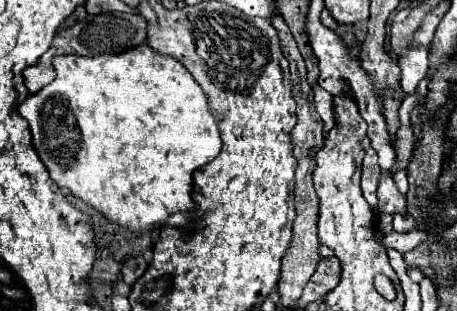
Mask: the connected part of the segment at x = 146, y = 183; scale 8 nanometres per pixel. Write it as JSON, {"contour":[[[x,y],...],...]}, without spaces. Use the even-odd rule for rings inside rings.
{"contour":[[[146,42],[140,46],[134,46],[134,50],[126,50],[120,54],[112,54],[112,56],[76,56],[76,54],[64,54],[64,56],[54,56],[52,58],[52,66],[56,72],[56,78],[44,86],[40,92],[30,94],[20,106],[18,112],[24,120],[28,120],[30,126],[30,134],[34,136],[34,148],[40,156],[40,160],[46,164],[50,178],[60,186],[60,188],[68,188],[78,200],[94,206],[98,212],[102,212],[108,220],[132,230],[132,232],[146,232],[152,226],[176,226],[182,228],[188,224],[192,210],[194,210],[194,202],[190,198],[190,190],[192,190],[192,172],[204,164],[208,164],[210,160],[214,160],[222,148],[222,140],[218,134],[218,122],[214,120],[214,116],[208,110],[208,102],[206,96],[202,94],[202,88],[198,86],[198,82],[192,78],[192,74],[172,56],[166,54],[158,54],[154,48],[150,48]]]}

